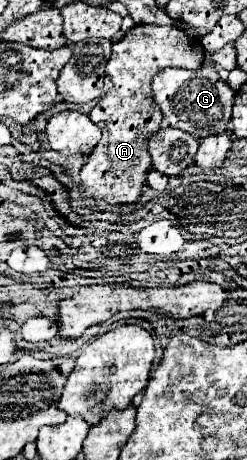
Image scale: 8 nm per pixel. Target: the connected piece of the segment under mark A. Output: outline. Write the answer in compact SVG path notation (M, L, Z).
M136 25L130 29L118 43L112 45L112 55L106 63L106 75L112 79L112 91L108 91L98 105L90 111L90 119L102 125L102 139L92 149L88 163L80 171L82 191L86 197L94 199L106 199L108 203L134 203L138 201L142 187L146 185L146 171L152 167L146 139L152 135L152 131L160 129L162 113L158 105L152 101L150 91L150 79L164 67L184 67L184 69L196 69L202 63L202 45L194 39L184 35L178 27L156 27L156 25Z

